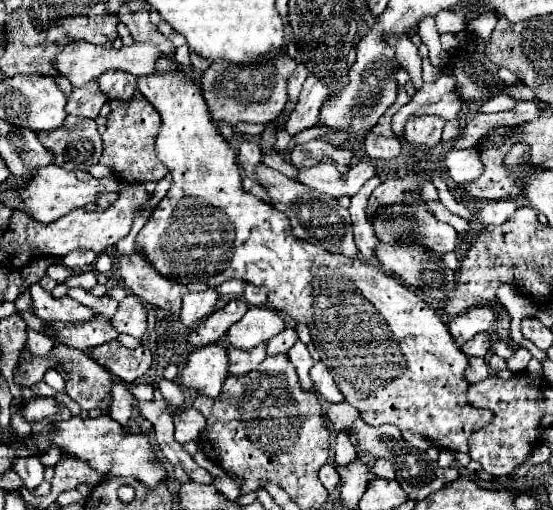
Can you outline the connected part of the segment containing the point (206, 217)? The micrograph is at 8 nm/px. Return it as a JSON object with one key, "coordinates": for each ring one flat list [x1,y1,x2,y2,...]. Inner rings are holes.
{"coordinates":[[172,70,166,74,140,76,138,86,144,98,148,98,162,116,156,154,172,174,168,194,160,200,152,218,136,236,138,250,152,266,160,274,166,274,166,278,182,284,202,282,206,286,220,286,232,278,248,284,264,284,268,288,270,308,290,316,294,322,306,324,314,336,318,334,318,342,314,344,320,360,330,368,346,402,360,412,360,418,366,424,394,424,400,430,414,430,426,436,444,450,468,452,470,434,484,428,492,420,492,412,466,404,468,382,464,380,464,368,468,366,468,358,464,358,462,350,452,342,452,336,438,314,416,292,400,284,380,266,364,260,360,262,360,258,332,254,320,246,298,240,292,234,284,212,246,194,242,190,236,154,214,128,202,92,192,78]]}

